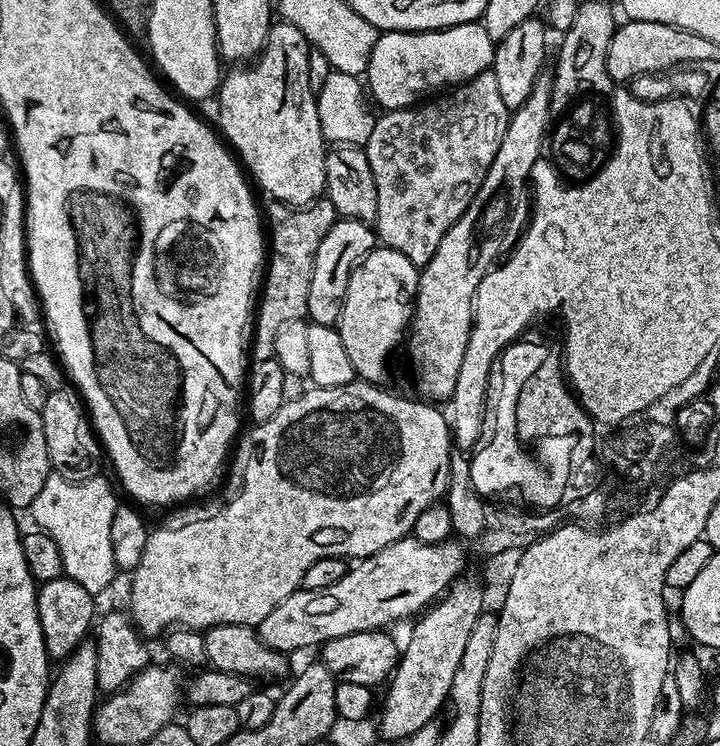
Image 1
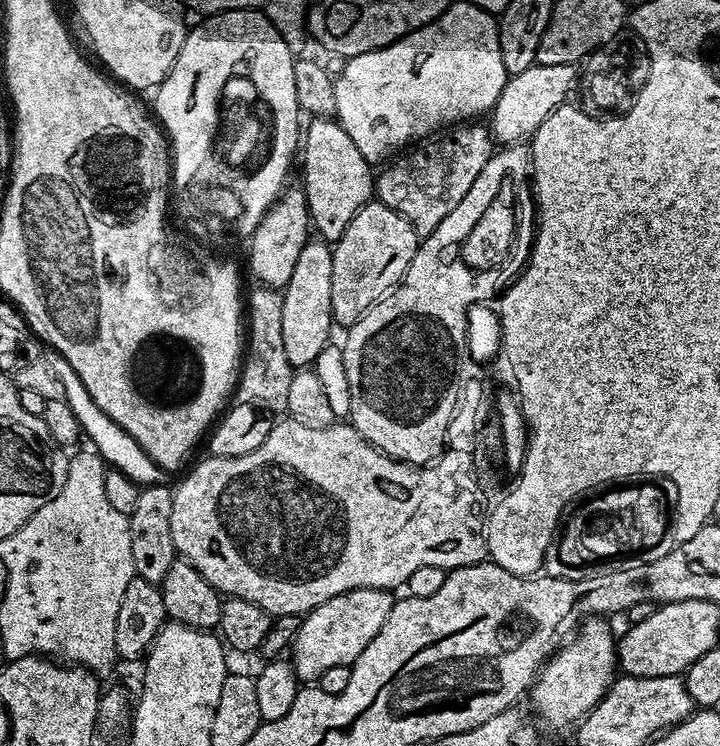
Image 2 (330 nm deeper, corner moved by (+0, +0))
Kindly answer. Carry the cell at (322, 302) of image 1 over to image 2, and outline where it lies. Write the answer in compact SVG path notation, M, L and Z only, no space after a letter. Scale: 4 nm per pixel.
M316 118L311 121L312 125L307 125L306 131L302 136L302 160L304 156L304 181L302 187L304 189L304 197L308 203L308 218L311 227L314 229L315 235L321 240L335 242L342 238L342 234L346 230L346 226L350 226L350 218L354 218L354 214L358 214L358 210L362 210L362 206L370 203L374 196L374 171L373 165L364 157L362 150L358 150L358 146L354 146L354 141L350 139L350 134L346 134L346 130L340 125L340 121L335 118Z

